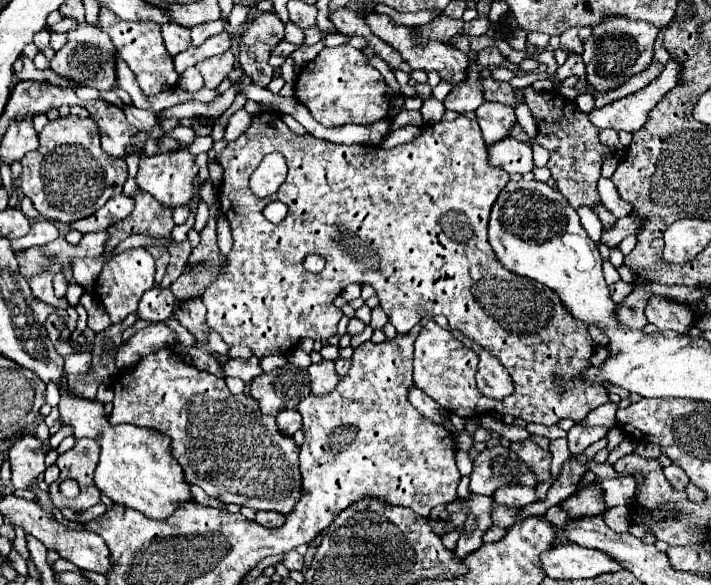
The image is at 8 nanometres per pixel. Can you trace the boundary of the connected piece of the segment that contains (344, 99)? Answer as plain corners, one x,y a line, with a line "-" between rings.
345,43
339,47
325,47
301,69
295,81
295,97
311,111
313,119
325,127
341,123
367,125
381,121
387,115
389,103
383,99
385,87
383,75
367,63
367,57

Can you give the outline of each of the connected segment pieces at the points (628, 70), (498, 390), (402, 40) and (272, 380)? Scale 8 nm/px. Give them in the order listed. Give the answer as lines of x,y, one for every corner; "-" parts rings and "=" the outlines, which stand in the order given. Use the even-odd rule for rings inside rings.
605,19
599,27
593,27
593,35
585,39
583,61
587,67
587,79
599,93
609,93
627,83
633,75
645,71
653,59
653,43
659,29
651,23
635,23
629,19
=
463,339
465,345
473,347
473,351
479,357
478,371
476,373
476,385
478,390
491,399
505,399
513,393
513,381
509,371
495,361
491,355
487,355
487,351
483,351
483,347
479,347
477,343
468,343
=
371,11
369,15
365,15
365,23
371,27
371,33
379,39
383,39
387,45
391,45
393,49
397,49
401,53
401,57
409,63
411,69
425,69
425,71
439,71
441,79
445,81
453,81
455,85
459,85
463,79
465,79
465,69
469,65
469,59
465,53
461,53
457,47
453,45
447,45
447,43
441,43
441,41
433,41
433,39
423,39
419,35
415,35
411,31
411,27
405,27
405,25
395,25
391,21
389,15
385,13
377,13
377,11
=
287,363
281,369
255,377
249,393
259,403
261,413
275,417
283,409
295,409
309,395
307,371

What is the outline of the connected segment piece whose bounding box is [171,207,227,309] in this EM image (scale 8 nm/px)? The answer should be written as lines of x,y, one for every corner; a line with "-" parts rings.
217,207
209,209
209,221
201,231
201,243
191,251
187,259
187,267
183,275
171,285
175,295
175,309
181,307
185,301
201,297
211,283
221,275
227,265
227,257
217,247

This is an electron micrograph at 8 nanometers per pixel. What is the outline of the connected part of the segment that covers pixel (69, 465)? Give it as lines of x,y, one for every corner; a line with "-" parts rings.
77,439
75,447
61,453
57,459
57,465
61,469
59,479
77,479
81,493
77,499
67,501
59,495
59,489
53,489
53,483
49,485
49,495
53,499
53,505
57,511
63,507
69,507
73,513
85,511
93,505
97,505
97,485
93,480
95,468
99,461
99,443
97,439

